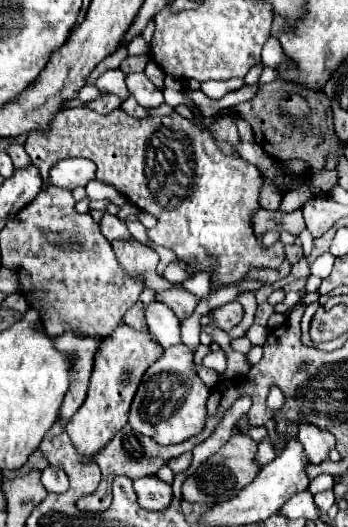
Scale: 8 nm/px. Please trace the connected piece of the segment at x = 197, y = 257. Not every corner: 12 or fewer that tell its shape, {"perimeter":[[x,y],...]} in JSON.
{"perimeter":[[60,111],[24,143],[44,187],[60,159],[156,217],[188,277],[276,269],[250,215],[258,167],[236,121]]}

